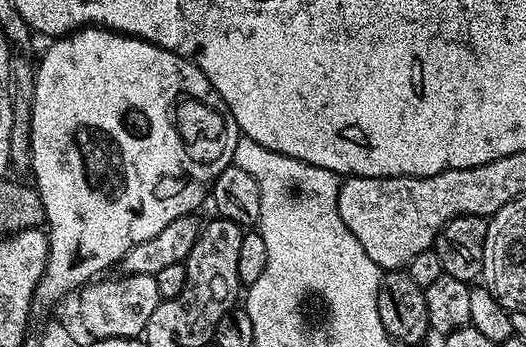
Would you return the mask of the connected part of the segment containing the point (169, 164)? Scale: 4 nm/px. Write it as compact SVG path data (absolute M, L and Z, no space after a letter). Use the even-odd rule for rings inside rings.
M86 27L76 30L66 36L58 37L53 45L41 57L41 62L35 65L35 91L33 92L33 106L31 107L31 143L32 157L31 177L35 182L37 194L43 199L45 208L45 225L49 234L49 254L45 264L45 275L37 282L37 289L33 293L32 312L45 313L56 301L64 299L68 293L76 294L78 290L90 281L100 278L104 269L118 264L135 243L159 235L167 223L179 219L188 213L196 214L201 204L206 204L210 196L213 180L229 165L233 164L235 143L239 130L231 111L223 103L223 99L211 87L207 75L186 57L175 55L163 47L153 45L138 37L128 37L125 33L115 33L111 29L100 27Z

